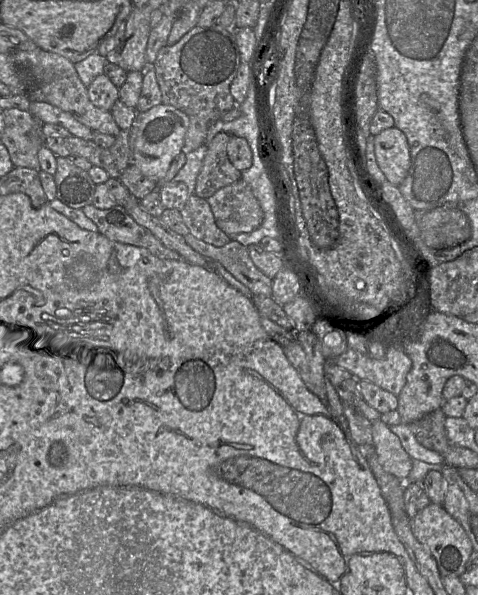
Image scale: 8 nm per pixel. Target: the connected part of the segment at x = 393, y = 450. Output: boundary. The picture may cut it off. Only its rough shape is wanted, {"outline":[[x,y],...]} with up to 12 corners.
{"outline":[[381,420],[372,422],[380,465],[406,482],[413,459]]}

